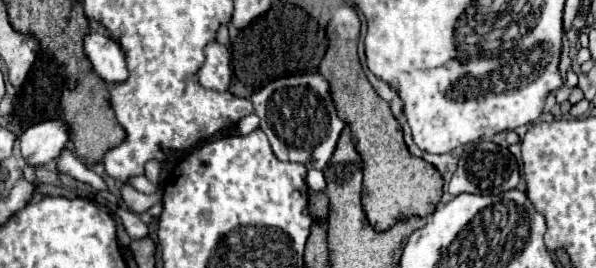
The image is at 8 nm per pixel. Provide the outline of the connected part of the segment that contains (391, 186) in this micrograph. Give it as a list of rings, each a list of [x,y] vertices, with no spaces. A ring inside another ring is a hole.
[[[334,36],[334,42],[328,44],[328,52],[324,56],[324,62],[320,62],[320,68],[318,72],[328,80],[330,84],[330,94],[332,94],[332,100],[334,100],[334,106],[336,106],[336,112],[338,116],[350,126],[352,130],[352,140],[358,142],[358,154],[362,156],[362,164],[364,164],[364,186],[362,186],[362,208],[366,212],[366,218],[370,222],[370,226],[376,230],[376,232],[384,232],[388,228],[392,228],[400,218],[410,218],[410,216],[428,216],[434,212],[436,204],[440,202],[442,198],[442,176],[440,172],[420,160],[420,158],[414,158],[404,140],[402,140],[402,132],[398,130],[398,120],[392,116],[390,108],[388,108],[388,102],[384,102],[376,92],[374,88],[370,86],[362,66],[360,66],[360,60],[358,60],[358,52],[356,52],[356,42],[354,40],[338,40]]]

